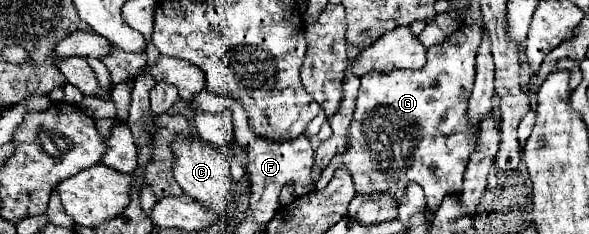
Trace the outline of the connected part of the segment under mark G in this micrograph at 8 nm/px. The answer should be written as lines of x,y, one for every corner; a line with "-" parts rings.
463,24
451,38
445,42
431,46
427,50
427,64
421,70
399,70
389,74
369,72
361,76
361,88
357,94
357,108
347,132
347,150
335,156
329,166
321,172
319,180
315,182
317,190
323,190
334,175
336,164
347,166
353,176
357,194
381,194
387,192
401,200
405,194
407,182
417,182
423,186
427,196
427,206
433,210
439,208
443,198
459,190
463,184
463,172
467,168
469,156
477,148
475,128
467,124
467,100
471,96
473,80
475,80
475,56
477,48
481,46
483,26
479,24

